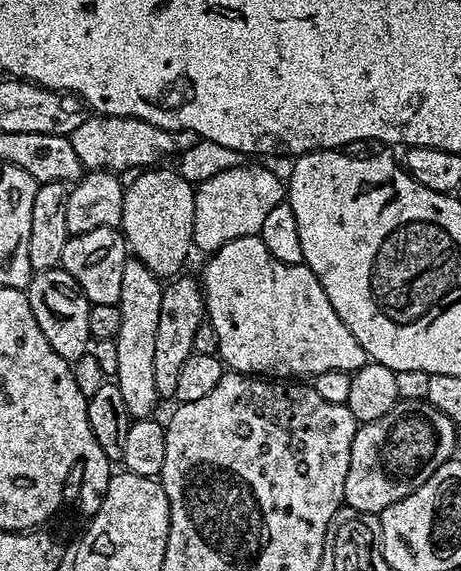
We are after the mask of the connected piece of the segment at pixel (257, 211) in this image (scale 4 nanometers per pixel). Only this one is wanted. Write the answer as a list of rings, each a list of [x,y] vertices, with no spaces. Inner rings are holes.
[[[251,162],[240,163],[238,168],[230,168],[221,174],[213,174],[205,182],[201,182],[195,188],[195,217],[193,218],[192,245],[199,248],[203,254],[210,254],[218,248],[226,248],[229,242],[234,240],[250,240],[258,237],[261,225],[265,223],[265,217],[272,212],[273,206],[284,203],[285,184],[275,172],[267,168],[254,168]]]

